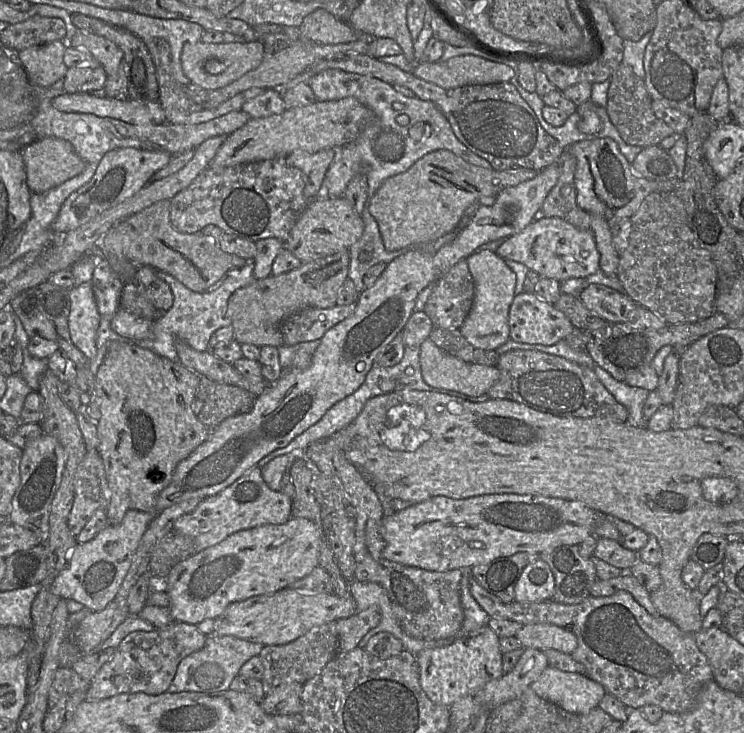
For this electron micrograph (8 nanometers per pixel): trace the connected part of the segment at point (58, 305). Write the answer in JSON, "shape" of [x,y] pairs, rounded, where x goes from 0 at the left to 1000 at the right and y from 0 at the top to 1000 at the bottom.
{"shape":[[[60,383],[47,392],[36,394],[15,409],[12,422],[27,437],[40,461],[55,460],[74,465],[79,476],[101,497],[103,503],[118,498],[117,487],[97,468],[91,431],[94,426],[94,407],[91,396]]]}

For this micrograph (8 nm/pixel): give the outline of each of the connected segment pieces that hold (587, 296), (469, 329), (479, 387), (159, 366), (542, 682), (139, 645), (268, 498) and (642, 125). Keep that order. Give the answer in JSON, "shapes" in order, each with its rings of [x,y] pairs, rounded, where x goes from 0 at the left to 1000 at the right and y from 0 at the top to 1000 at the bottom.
{"shapes":[[[[792,387],[777,401],[789,422],[819,442],[847,441],[858,447],[888,450],[898,442],[841,400],[809,387]]],[[[659,341],[636,344],[628,351],[628,359],[637,383],[638,400],[634,420],[617,449],[638,475],[667,477],[685,462],[683,428],[692,404],[694,374],[675,351]]],[[[577,461],[563,472],[563,494],[567,516],[573,524],[583,529],[620,535],[629,540],[640,542],[653,538],[672,513],[667,499],[625,494],[591,476]]],[[[151,467],[145,472],[140,491],[126,513],[129,542],[133,546],[136,562],[136,570],[130,576],[130,589],[133,598],[132,617],[137,625],[145,663],[149,670],[148,686],[142,696],[145,716],[161,715],[169,698],[176,694],[210,700],[212,677],[215,671],[228,659],[238,633],[243,628],[251,625],[262,613],[265,613],[280,599],[284,587],[281,587],[266,572],[258,559],[258,551],[261,546],[265,544],[263,535],[266,532],[267,518],[267,512],[243,498],[239,492],[235,494],[227,491],[226,488],[216,487],[200,476],[165,467]]],[[[737,909],[712,939],[724,951],[776,974],[792,973],[816,945],[808,933],[788,921],[742,909]]],[[[231,849],[203,862],[175,864],[122,929],[116,955],[136,955],[165,945],[191,944],[212,948],[224,944],[242,903],[272,885],[277,870],[277,866],[270,864],[263,853],[247,849]]],[[[343,636],[293,674],[273,681],[261,697],[242,705],[234,714],[233,724],[258,733],[263,756],[320,724],[384,714],[392,705],[392,688],[392,679],[362,666],[353,653],[352,638]]],[[[836,85],[819,108],[813,147],[820,165],[843,196],[860,201],[886,198],[892,188],[907,181],[898,169],[882,160],[875,141],[876,134],[866,108],[858,105],[848,90]]]]}

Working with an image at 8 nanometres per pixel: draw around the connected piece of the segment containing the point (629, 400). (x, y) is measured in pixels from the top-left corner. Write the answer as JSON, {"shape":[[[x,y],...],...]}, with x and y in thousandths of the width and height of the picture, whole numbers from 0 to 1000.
{"shape":[[[802,497],[797,503],[813,529],[844,559],[843,576],[852,581],[870,583],[871,574],[866,573],[863,559],[872,533],[866,529],[845,527],[840,521],[832,521]]]}

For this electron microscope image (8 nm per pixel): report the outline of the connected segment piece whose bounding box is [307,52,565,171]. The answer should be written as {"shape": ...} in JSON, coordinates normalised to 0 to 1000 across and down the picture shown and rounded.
{"shape":[[[477,71],[433,80],[417,91],[413,102],[442,94],[499,104],[527,117],[536,115],[550,120],[566,136],[582,139],[602,162],[616,191],[636,209],[655,218],[665,232],[726,233],[747,222],[759,205],[730,176],[719,153],[685,111],[597,121],[556,104],[554,98],[540,97],[493,74]]]}

